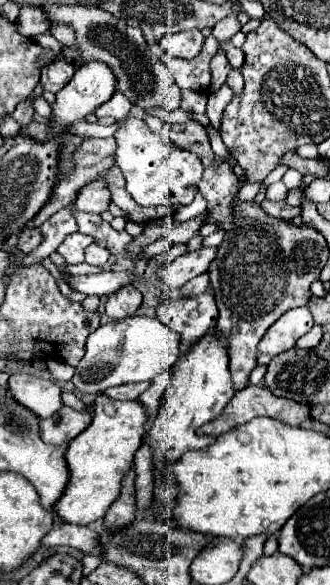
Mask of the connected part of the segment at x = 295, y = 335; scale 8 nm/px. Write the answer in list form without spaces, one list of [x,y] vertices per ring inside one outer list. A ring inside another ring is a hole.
[[[292,308],[286,314],[282,314],[282,318],[278,318],[278,322],[274,322],[274,326],[270,326],[270,330],[264,334],[262,342],[260,342],[260,354],[270,354],[276,356],[282,350],[288,350],[294,346],[294,342],[304,336],[306,332],[310,332],[310,328],[314,326],[312,314],[306,308]]]

